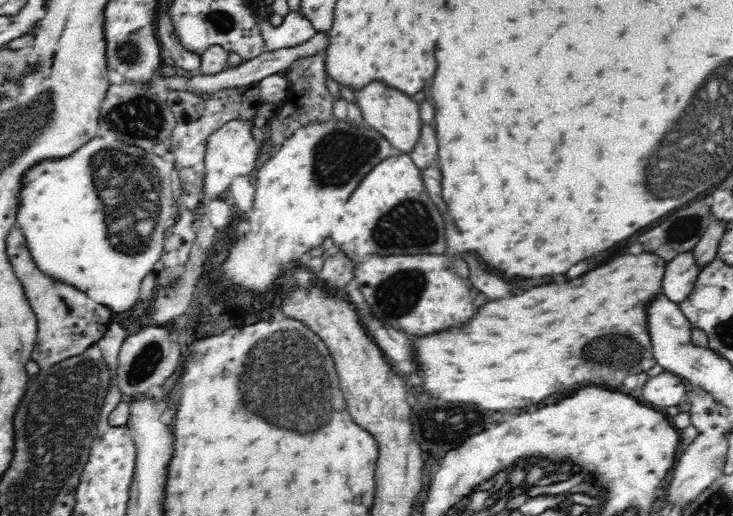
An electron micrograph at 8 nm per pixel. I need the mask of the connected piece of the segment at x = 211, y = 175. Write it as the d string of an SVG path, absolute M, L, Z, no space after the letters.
M234 119L229 120L216 130L208 139L206 151L206 172L204 178L205 202L217 198L230 186L234 176L253 174L254 164L258 158L258 144L254 141L254 121Z

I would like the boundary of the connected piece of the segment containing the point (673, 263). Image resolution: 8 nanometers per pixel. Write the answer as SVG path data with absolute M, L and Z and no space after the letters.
M696 251L679 254L669 261L663 280L664 295L670 300L681 301L690 294L698 282L704 264L700 264Z

